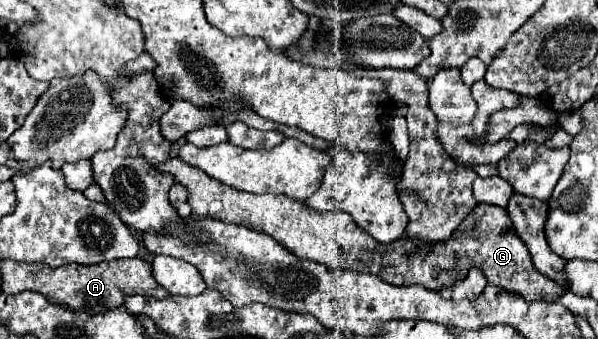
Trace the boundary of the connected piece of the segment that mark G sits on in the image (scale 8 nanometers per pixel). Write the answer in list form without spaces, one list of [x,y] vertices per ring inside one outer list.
[[[170,157],[156,167],[160,173],[170,173],[176,183],[188,191],[188,203],[192,207],[192,217],[212,217],[226,223],[236,223],[250,227],[254,231],[266,233],[286,247],[298,259],[308,259],[322,263],[330,269],[350,269],[378,275],[382,281],[392,285],[422,285],[426,289],[438,291],[442,285],[452,285],[454,281],[466,277],[470,267],[482,269],[488,283],[500,285],[502,289],[522,293],[528,301],[546,299],[554,301],[560,297],[564,287],[540,275],[530,259],[526,245],[516,237],[506,211],[496,205],[478,203],[468,217],[468,235],[460,239],[440,241],[436,245],[426,245],[418,239],[398,239],[392,243],[378,243],[366,231],[362,231],[350,215],[342,211],[318,213],[308,209],[304,203],[290,199],[286,195],[256,195],[228,187],[202,169],[186,165],[180,157]]]

